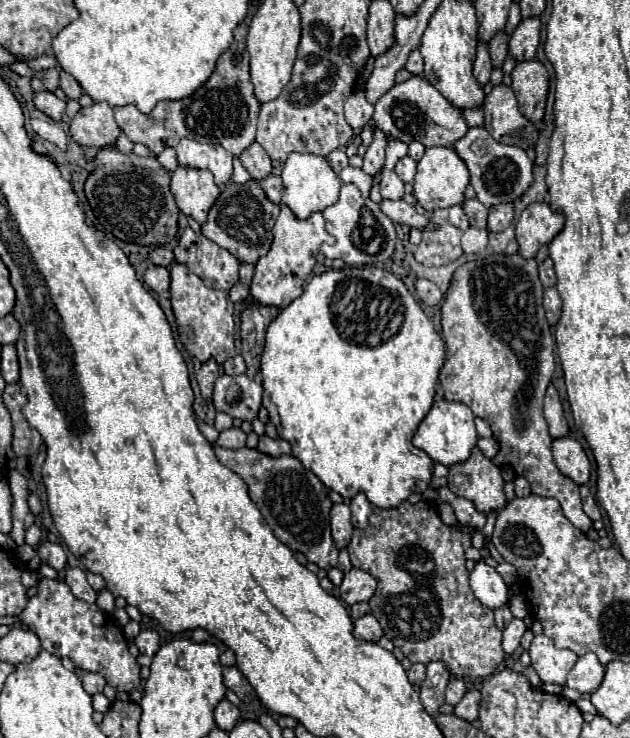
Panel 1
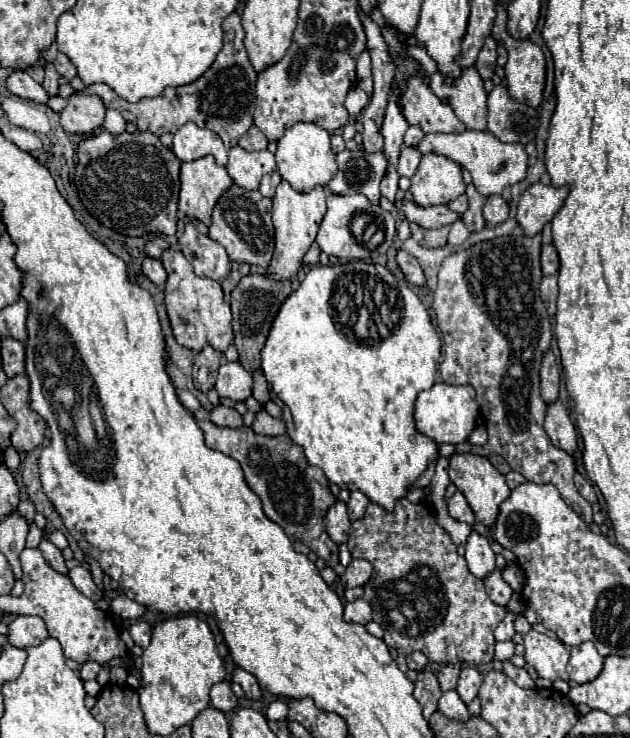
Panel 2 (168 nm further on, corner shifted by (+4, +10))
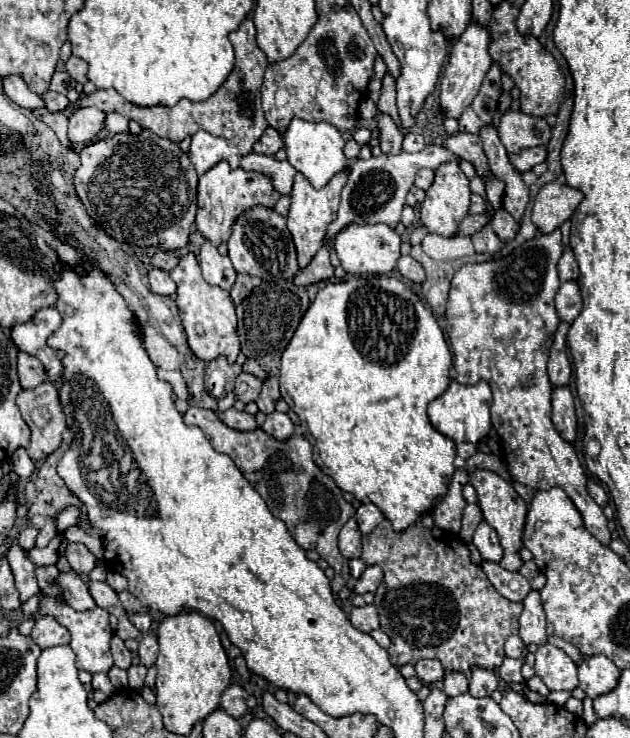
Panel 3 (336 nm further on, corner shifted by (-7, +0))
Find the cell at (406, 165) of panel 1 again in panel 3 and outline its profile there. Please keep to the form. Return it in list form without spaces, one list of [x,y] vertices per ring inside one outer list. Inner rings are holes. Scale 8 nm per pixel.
[[[429,168],[419,170],[419,174],[415,176],[415,186],[421,188],[421,190],[427,190],[431,186],[431,182],[433,182],[433,176],[435,176],[435,172],[429,170]]]

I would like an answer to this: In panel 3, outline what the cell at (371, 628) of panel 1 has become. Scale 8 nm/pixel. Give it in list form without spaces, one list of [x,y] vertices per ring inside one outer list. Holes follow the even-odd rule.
[[[373,604],[363,606],[363,608],[353,608],[349,620],[361,632],[371,632],[371,630],[379,628],[379,616],[377,616],[377,610]]]

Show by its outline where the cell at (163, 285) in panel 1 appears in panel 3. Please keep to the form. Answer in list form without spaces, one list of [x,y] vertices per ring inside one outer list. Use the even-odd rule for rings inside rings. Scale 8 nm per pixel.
[[[151,268],[149,270],[149,286],[153,292],[163,294],[163,296],[175,296],[175,282],[169,278],[169,272],[159,270],[159,268]]]

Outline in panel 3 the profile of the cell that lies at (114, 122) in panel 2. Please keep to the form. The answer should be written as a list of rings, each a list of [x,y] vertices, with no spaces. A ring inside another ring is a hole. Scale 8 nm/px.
[[[107,114],[105,128],[111,134],[127,134],[129,132],[129,120],[125,116],[121,116],[121,114]]]

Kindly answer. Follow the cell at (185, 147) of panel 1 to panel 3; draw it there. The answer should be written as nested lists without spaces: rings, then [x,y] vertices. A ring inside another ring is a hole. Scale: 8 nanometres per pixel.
[[[199,130],[193,138],[191,138],[191,148],[189,148],[189,160],[195,166],[197,174],[205,174],[209,168],[213,168],[217,162],[227,160],[231,168],[239,168],[239,160],[241,154],[237,152],[237,148],[227,142],[225,138],[217,138],[211,136],[205,130]]]

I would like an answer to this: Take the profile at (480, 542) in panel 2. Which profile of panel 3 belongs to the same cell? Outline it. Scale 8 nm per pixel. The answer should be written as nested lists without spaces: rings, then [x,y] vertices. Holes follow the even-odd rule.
[[[481,522],[479,530],[475,530],[473,544],[481,552],[483,562],[501,562],[503,548],[499,544],[499,538],[497,538],[495,530],[487,522]]]

